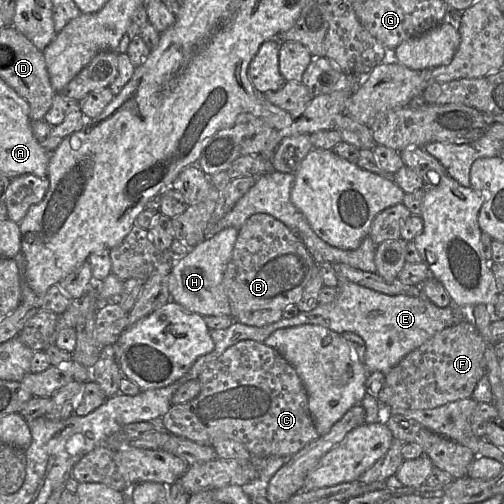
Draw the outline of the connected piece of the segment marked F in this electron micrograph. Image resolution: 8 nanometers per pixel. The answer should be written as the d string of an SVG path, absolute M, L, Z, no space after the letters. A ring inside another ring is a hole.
M459 320L408 353L391 368L385 374L385 384L377 400L388 408L425 410L472 397L478 381L486 374L486 349L487 341L475 324Z

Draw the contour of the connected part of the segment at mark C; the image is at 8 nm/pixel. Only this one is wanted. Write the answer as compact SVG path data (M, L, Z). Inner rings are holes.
M242 340L227 348L202 370L200 393L192 400L172 404L161 418L161 428L194 442L211 445L214 438L242 443L251 456L291 457L320 437L308 407L308 396L294 367L263 342Z

